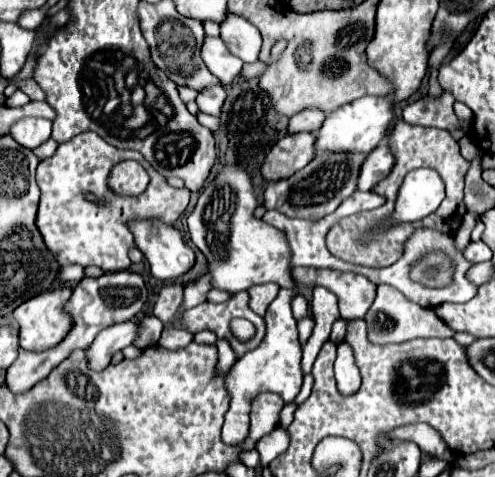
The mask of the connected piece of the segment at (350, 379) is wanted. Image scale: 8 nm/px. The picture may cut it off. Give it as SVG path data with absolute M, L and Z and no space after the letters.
M340 343L338 345L338 357L336 357L336 381L338 389L344 395L352 395L358 391L358 367L354 363L354 353L350 345Z

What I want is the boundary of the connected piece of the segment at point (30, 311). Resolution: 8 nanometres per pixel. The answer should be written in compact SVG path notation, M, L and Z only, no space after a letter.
M62 287L62 289L52 289L46 295L36 295L28 301L24 301L20 307L14 309L12 317L18 323L18 331L20 331L20 347L28 349L28 351L44 351L50 349L54 345L58 345L66 333L70 331L70 317L62 311L64 303L70 299L72 289L70 287Z

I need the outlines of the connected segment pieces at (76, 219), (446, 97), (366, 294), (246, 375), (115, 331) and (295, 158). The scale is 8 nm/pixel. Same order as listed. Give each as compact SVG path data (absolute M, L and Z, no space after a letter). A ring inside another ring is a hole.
M80 133L80 135L72 137L68 143L62 143L50 159L40 161L38 171L36 171L36 181L38 181L38 187L40 187L42 195L40 195L40 207L38 207L36 225L38 225L38 229L40 229L42 237L44 237L46 247L56 255L56 259L62 265L82 265L82 267L96 265L96 267L102 267L106 273L126 271L132 265L132 261L128 259L128 251L132 247L136 247L134 245L134 235L132 235L132 231L128 227L128 221L160 221L164 225L174 225L174 221L188 207L190 191L186 187L182 187L182 189L170 187L166 183L166 179L160 173L156 173L148 163L144 167L148 171L148 175L150 175L150 185L148 185L146 193L142 193L138 197L118 197L118 195L114 195L108 189L106 179L108 179L110 169L116 163L124 161L124 159L136 159L138 163L146 163L142 159L142 155L136 153L136 151L116 149L116 147L108 145L106 141L102 141L102 137L98 137L96 133ZM86 191L94 193L98 203L86 201L82 197Z
M444 91L440 99L424 97L416 103L410 103L404 107L402 117L408 125L422 125L422 127L436 127L436 129L448 129L450 125L458 125L460 129L468 131L470 123L460 123L452 111L454 97Z
M314 269L314 283L336 293L340 317L346 321L362 319L376 297L376 287L366 277L354 273Z
M296 283L296 287L286 289L282 287L276 299L268 305L266 311L266 337L264 341L252 349L246 351L232 367L232 373L228 375L228 391L232 395L230 409L226 413L226 421L222 427L222 441L226 445L240 445L248 437L248 409L250 399L262 391L278 393L284 403L292 403L294 397L300 393L302 387L302 349L300 349L297 321L294 319L291 309L292 297L302 291L302 285Z
M128 321L128 323L116 323L104 331L100 331L100 335L94 339L94 343L86 349L88 355L88 363L94 371L102 371L112 355L128 345L134 343L134 339L138 337L140 325L136 321Z
M300 133L300 135L286 135L270 149L264 159L262 175L268 181L278 181L284 177L294 175L298 169L306 167L316 153L316 135L314 133Z

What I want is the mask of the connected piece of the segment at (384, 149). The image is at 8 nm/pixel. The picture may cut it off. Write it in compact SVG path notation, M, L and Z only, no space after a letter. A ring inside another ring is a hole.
M382 141L364 161L360 177L358 177L358 189L360 191L372 191L376 183L380 183L384 177L388 177L388 173L394 167L394 155L388 147L386 141Z

